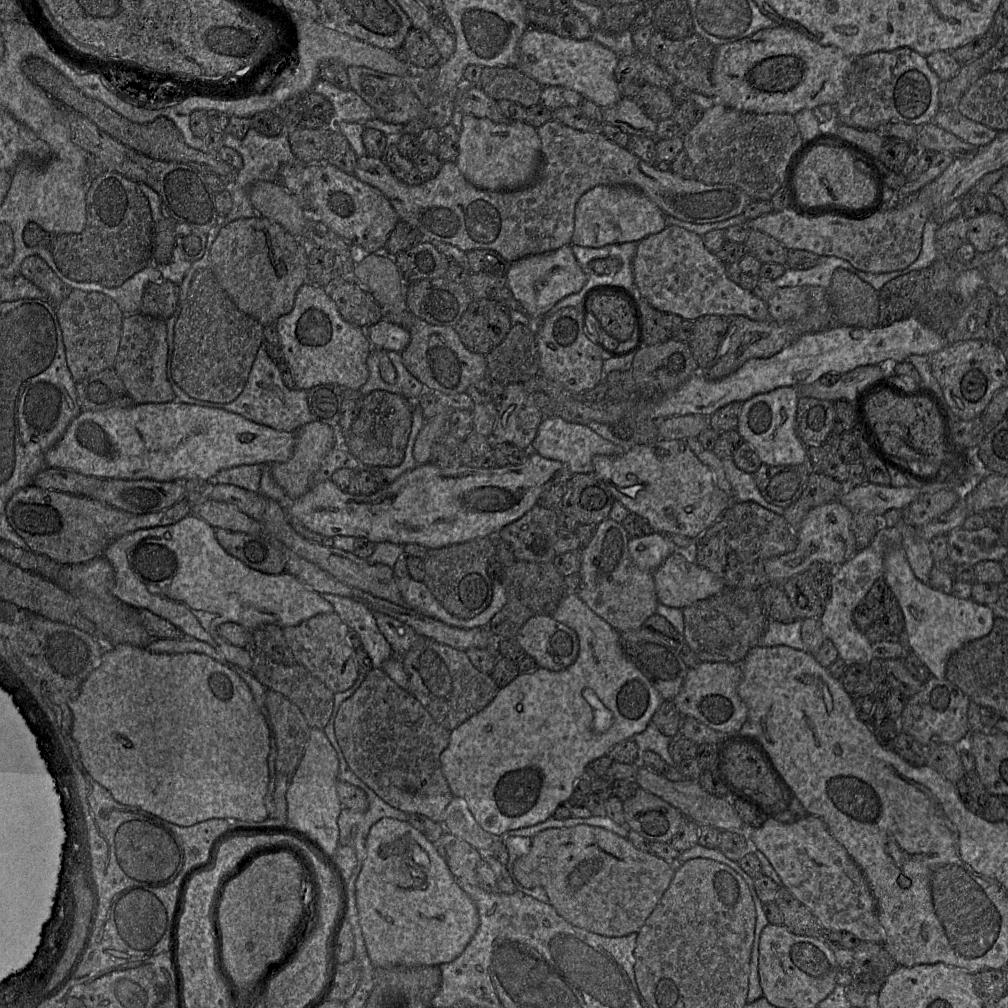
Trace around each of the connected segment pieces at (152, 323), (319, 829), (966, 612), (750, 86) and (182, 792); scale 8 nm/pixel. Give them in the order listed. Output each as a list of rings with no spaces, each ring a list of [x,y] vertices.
[[[140,313],[123,317],[121,340],[113,369],[135,404],[159,404],[176,400],[166,377],[168,352],[166,339],[165,321]]]
[[[311,728],[304,755],[286,792],[287,822],[303,837],[319,843],[334,863],[337,862],[333,855],[339,846],[338,817],[343,807],[336,789],[338,774],[339,760],[334,747],[324,730]]]
[[[902,546],[890,547],[884,557],[883,578],[896,597],[904,615],[909,647],[927,666],[931,676],[946,678],[946,664],[956,650],[988,635],[994,625],[992,606],[942,592],[921,582],[912,571]]]
[[[786,25],[765,28],[741,40],[716,47],[711,80],[715,100],[737,110],[758,114],[785,113],[794,115],[803,109],[823,104],[834,106],[848,89],[848,78],[854,59],[836,46],[824,46]]]
[[[128,644],[108,646],[103,652],[99,665],[85,680],[77,698],[71,702],[70,708],[73,715],[72,736],[78,745],[85,768],[90,776],[106,788],[117,802],[138,806],[179,826],[193,826],[209,819],[262,822],[268,818],[265,806],[265,796],[269,784],[270,739],[268,725],[246,682],[237,673],[211,657],[197,653],[153,653],[146,647]]]

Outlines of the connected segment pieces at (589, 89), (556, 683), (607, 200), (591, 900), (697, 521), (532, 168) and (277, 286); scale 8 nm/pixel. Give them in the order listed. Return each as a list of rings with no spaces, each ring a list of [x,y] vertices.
[[[529,27],[519,42],[515,67],[542,87],[559,86],[574,90],[603,108],[613,106],[623,97],[615,78],[619,60],[620,56],[592,39],[574,40]]]
[[[566,592],[551,616],[562,624],[573,629],[579,640],[579,651],[575,661],[560,671],[551,671],[539,667],[532,673],[519,673],[507,686],[499,688],[493,700],[481,711],[474,714],[450,733],[448,746],[440,754],[442,773],[454,796],[443,814],[443,826],[446,831],[473,846],[478,852],[490,853],[495,841],[504,841],[510,835],[501,836],[506,831],[520,829],[541,823],[553,818],[553,812],[562,802],[572,796],[574,782],[586,776],[585,767],[595,759],[608,754],[610,749],[619,742],[632,738],[643,732],[651,722],[652,716],[663,703],[661,694],[652,686],[650,681],[625,656],[620,644],[620,632],[595,614],[576,592]]]
[[[597,185],[585,192],[575,208],[572,245],[600,248],[641,241],[667,226],[663,211],[640,190],[629,185]]]
[[[584,824],[538,832],[531,838],[528,853],[517,858],[513,864],[513,875],[520,885],[543,888],[548,895],[548,903],[559,916],[576,927],[607,937],[638,933],[669,887],[675,871],[671,863],[637,849],[627,838]]]
[[[660,439],[653,445],[635,445],[619,455],[595,455],[594,474],[608,487],[615,500],[632,513],[645,518],[654,532],[697,539],[731,505],[732,498],[721,490],[710,468],[694,454],[685,440]]]
[[[463,114],[456,164],[475,187],[486,191],[513,191],[530,184],[541,162],[541,139],[537,128],[525,121],[496,123],[488,118]]]
[[[262,215],[241,218],[220,229],[210,249],[210,269],[236,307],[265,327],[293,309],[297,291],[307,282],[308,251],[304,241],[295,239],[281,225]]]

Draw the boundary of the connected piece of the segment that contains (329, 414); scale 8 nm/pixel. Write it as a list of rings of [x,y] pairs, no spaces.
[[[323,384],[307,390],[310,411],[317,420],[331,427],[338,427],[345,387]]]

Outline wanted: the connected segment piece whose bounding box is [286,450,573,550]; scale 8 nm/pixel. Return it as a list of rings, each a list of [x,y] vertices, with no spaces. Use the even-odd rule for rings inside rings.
[[[529,450],[524,463],[505,467],[473,468],[460,465],[441,468],[427,463],[417,465],[371,495],[346,493],[330,479],[318,482],[295,500],[286,509],[286,513],[310,531],[326,537],[361,537],[374,544],[420,544],[430,550],[487,536],[498,538],[498,532],[504,526],[519,519],[537,504],[543,493],[558,483],[566,483],[572,475],[560,461],[546,459],[532,450]]]

